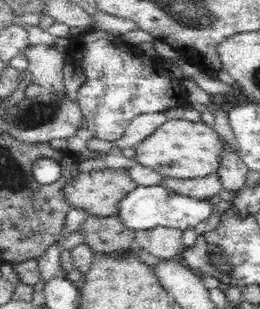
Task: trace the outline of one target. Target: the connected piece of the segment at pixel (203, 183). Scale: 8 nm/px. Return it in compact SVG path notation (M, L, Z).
M216 173L195 179L166 177L159 184L167 188L169 192L175 192L175 194L183 196L191 196L191 198L199 200L203 198L209 199L223 190L223 182L221 182L221 178Z

